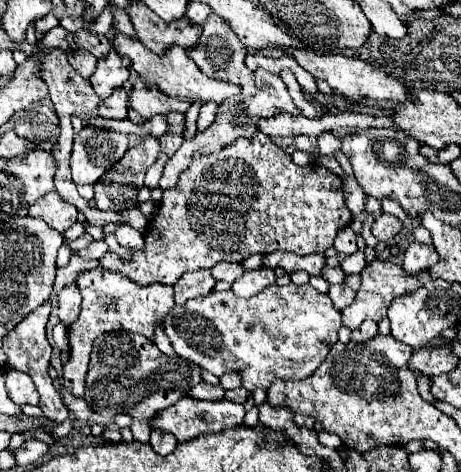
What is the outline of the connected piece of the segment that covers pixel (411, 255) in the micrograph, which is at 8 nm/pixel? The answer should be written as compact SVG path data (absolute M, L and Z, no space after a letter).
M413 241L407 251L405 251L405 259L403 259L403 269L409 275L415 275L419 271L431 269L435 263L439 261L437 251L433 249L433 245L421 245L417 241Z

